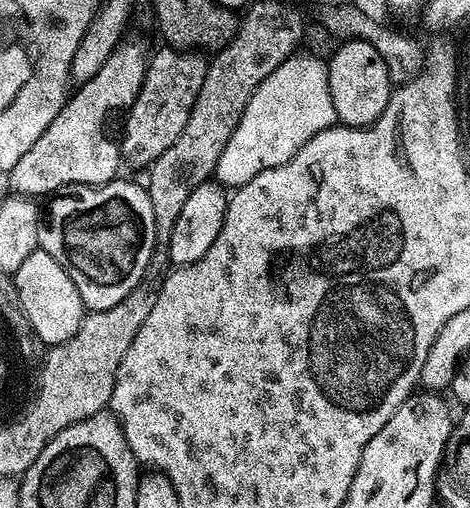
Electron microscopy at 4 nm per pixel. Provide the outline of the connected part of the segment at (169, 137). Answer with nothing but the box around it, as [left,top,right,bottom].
[119,46,209,169]

